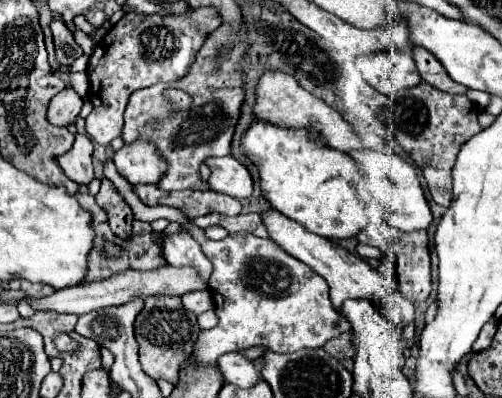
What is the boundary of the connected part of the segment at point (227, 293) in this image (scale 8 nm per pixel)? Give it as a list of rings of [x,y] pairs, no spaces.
[[[107,160],[105,176],[117,182],[117,190],[123,194],[123,198],[129,200],[129,206],[135,212],[137,220],[153,222],[157,218],[167,218],[185,224],[185,228],[189,228],[189,234],[201,244],[203,252],[213,264],[209,290],[215,298],[215,314],[219,318],[219,324],[211,330],[199,332],[193,352],[181,364],[181,372],[191,364],[209,368],[217,362],[219,356],[251,346],[265,346],[271,352],[279,354],[289,354],[303,348],[321,348],[325,342],[339,338],[349,330],[349,324],[345,322],[345,318],[341,318],[341,314],[329,300],[329,286],[325,278],[311,270],[307,264],[287,254],[281,246],[277,246],[277,242],[253,234],[231,234],[219,242],[207,240],[203,230],[189,226],[191,220],[187,220],[177,208],[145,206],[135,196],[133,186],[129,186],[115,170],[117,168],[113,166],[113,160]]]

